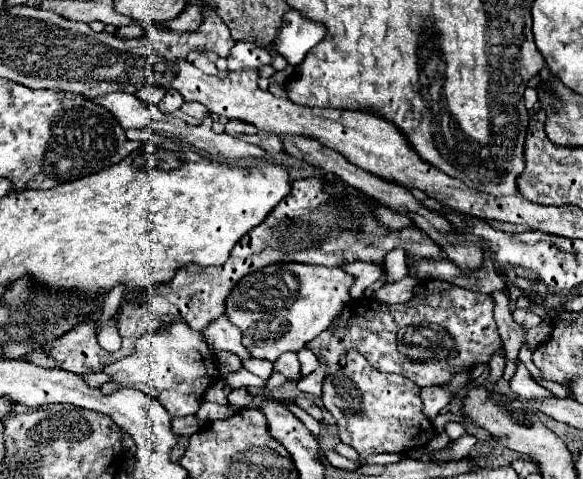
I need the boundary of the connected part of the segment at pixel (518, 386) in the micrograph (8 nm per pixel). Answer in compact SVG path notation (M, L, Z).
M519 363L519 367L517 367L517 373L513 375L513 379L509 381L509 385L511 385L511 391L513 391L515 395L525 397L525 399L547 399L547 397L553 397L547 389L539 387L539 385L531 379L529 371L527 371L525 365L521 365L521 363Z

